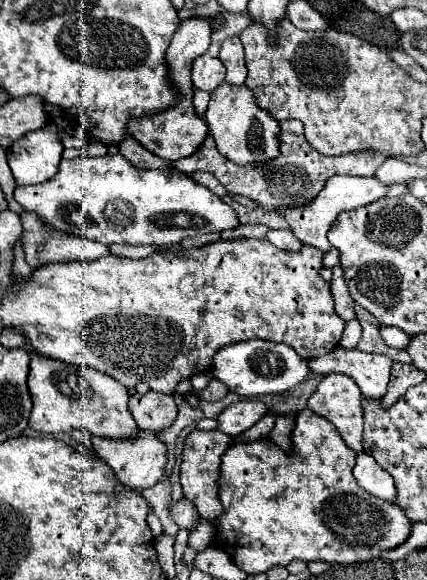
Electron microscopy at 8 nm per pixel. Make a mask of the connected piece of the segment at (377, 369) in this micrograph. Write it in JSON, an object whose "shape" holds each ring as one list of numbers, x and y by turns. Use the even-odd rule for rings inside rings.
{"shape":[[338,346,336,350,310,360,312,374,340,372,350,376,366,398,382,398,386,394,390,378,392,360,384,354,368,354,360,350,346,350]]}

